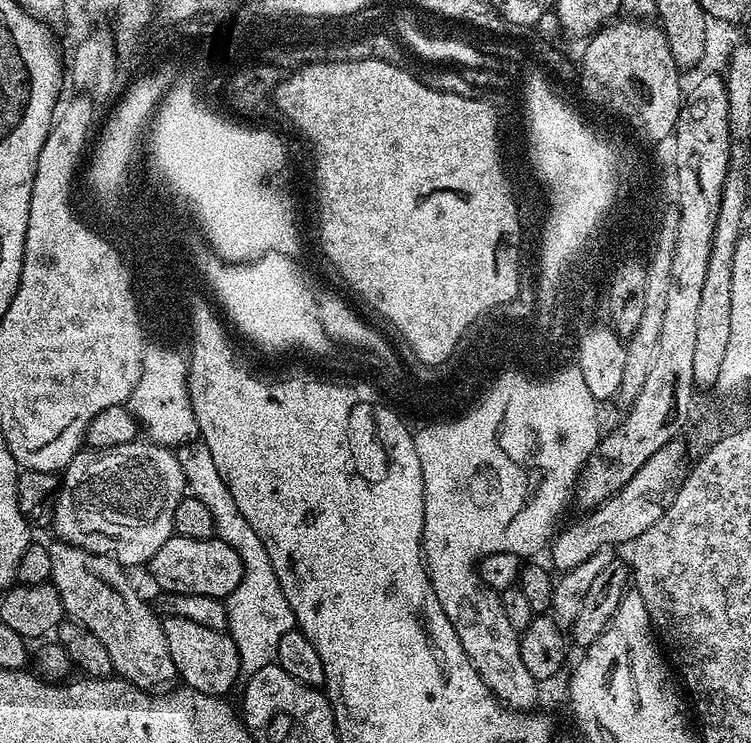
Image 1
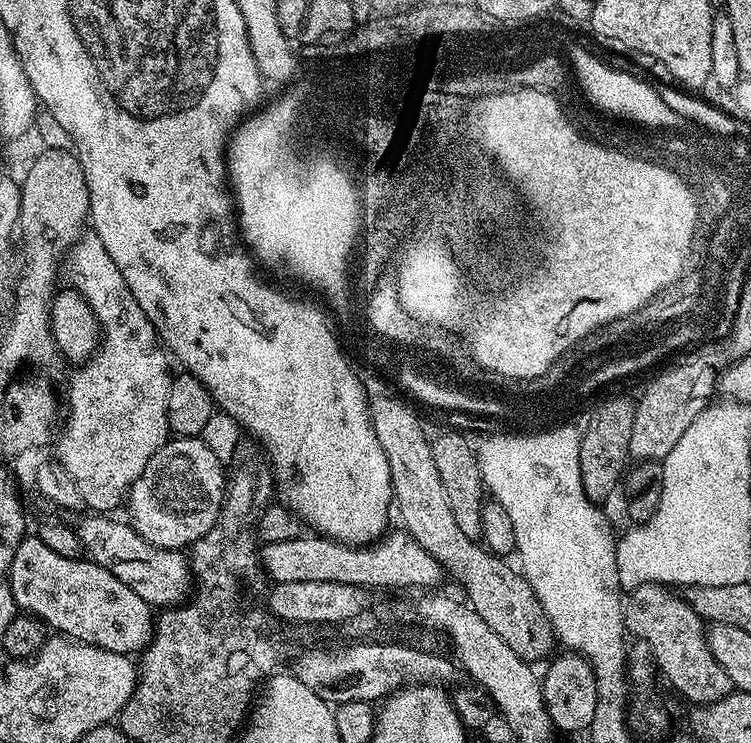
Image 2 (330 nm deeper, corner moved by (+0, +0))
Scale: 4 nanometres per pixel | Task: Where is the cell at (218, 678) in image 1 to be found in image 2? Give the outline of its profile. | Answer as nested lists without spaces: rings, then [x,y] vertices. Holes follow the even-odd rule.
[[[25,535],[14,554],[14,562],[10,566],[6,583],[12,590],[14,602],[21,613],[37,616],[53,633],[68,637],[69,640],[79,640],[81,644],[93,644],[102,650],[123,652],[125,654],[140,654],[152,640],[154,631],[154,609],[126,582],[118,582],[110,570],[98,566],[87,558],[75,560],[62,558],[41,542],[39,535]]]

